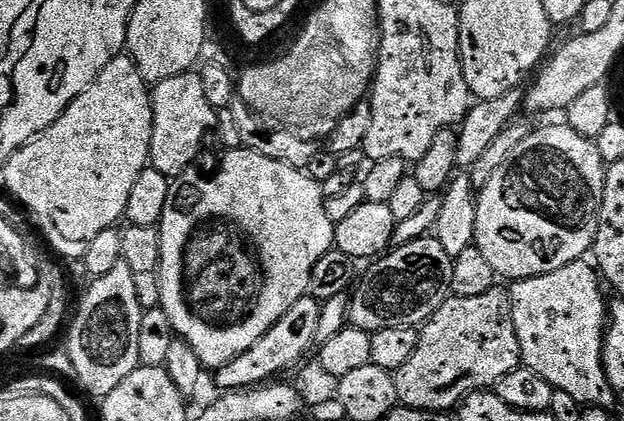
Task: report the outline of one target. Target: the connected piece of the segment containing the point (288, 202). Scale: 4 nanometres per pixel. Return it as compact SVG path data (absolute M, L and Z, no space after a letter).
M236 146L233 152L228 152L224 156L224 161L220 164L216 176L207 180L204 176L195 176L195 171L189 170L183 177L175 181L176 184L171 188L169 177L162 175L157 168L146 167L142 174L138 174L138 182L130 190L130 198L126 198L126 210L123 219L131 226L150 226L159 227L160 237L162 238L162 258L160 259L160 309L170 318L170 326L174 326L177 337L185 340L198 354L198 358L204 364L205 369L215 370L226 366L238 354L246 354L266 330L278 322L311 289L312 271L314 266L318 266L318 258L322 258L327 252L334 248L334 225L330 218L326 218L326 192L323 192L321 181L313 180L307 171L290 166L286 162L278 162L274 158L266 158L254 150L243 146Z

